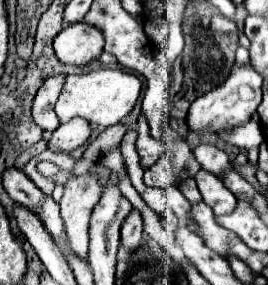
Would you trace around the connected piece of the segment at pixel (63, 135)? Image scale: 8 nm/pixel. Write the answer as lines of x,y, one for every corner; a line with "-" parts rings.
73,118
67,124
61,124
49,138
47,146
57,148
59,152
73,152
89,140
91,124
81,118

